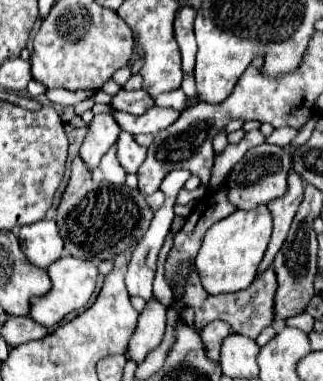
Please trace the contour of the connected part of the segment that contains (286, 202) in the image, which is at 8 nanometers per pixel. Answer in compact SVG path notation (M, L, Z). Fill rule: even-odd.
M291 168L289 170L289 188L287 188L285 196L281 196L281 200L273 200L273 202L267 204L271 216L273 216L273 236L271 236L271 242L269 242L269 248L265 252L265 258L261 262L259 272L265 270L267 266L271 266L273 256L277 254L281 244L285 242L289 226L291 226L291 220L293 220L293 216L295 216L295 212L297 212L297 208L301 204L303 188L305 188L305 182Z

